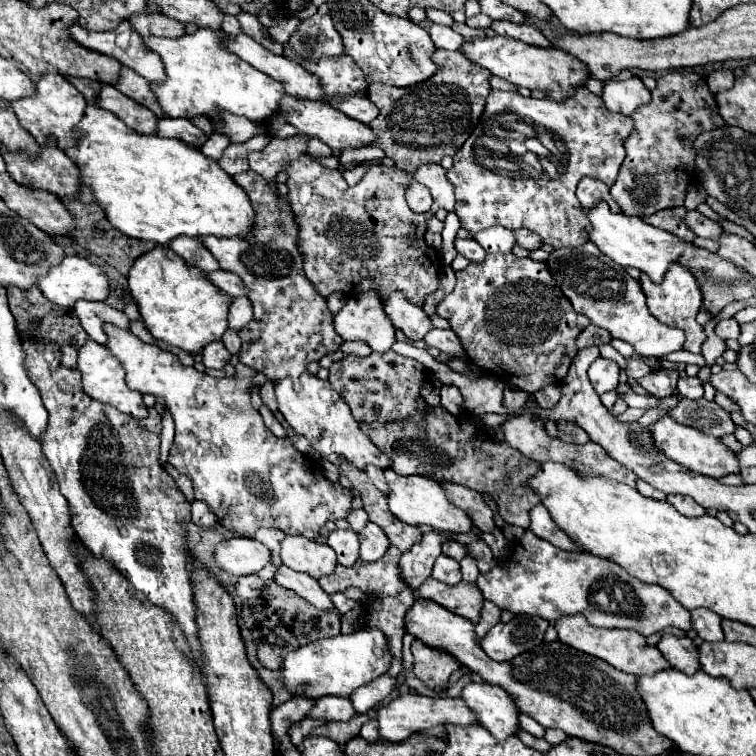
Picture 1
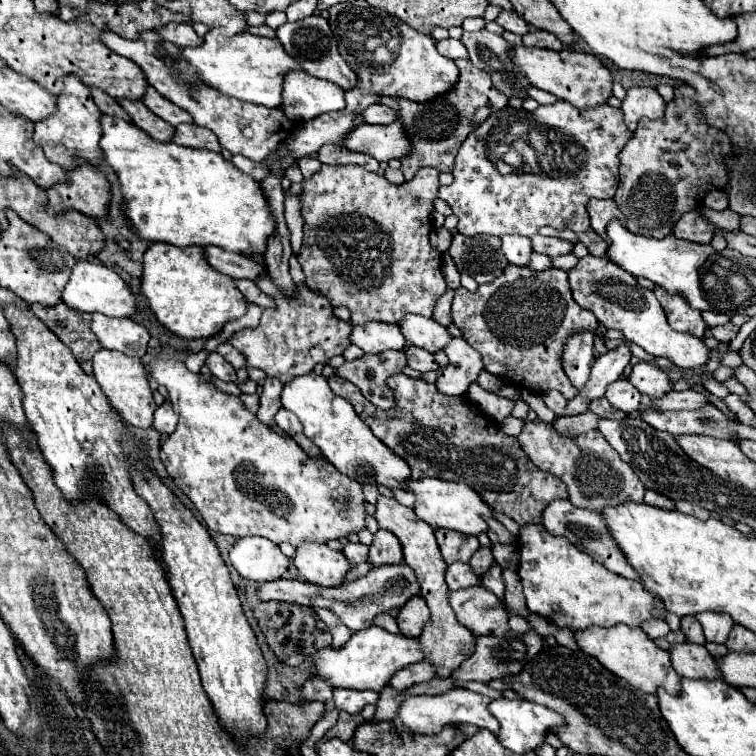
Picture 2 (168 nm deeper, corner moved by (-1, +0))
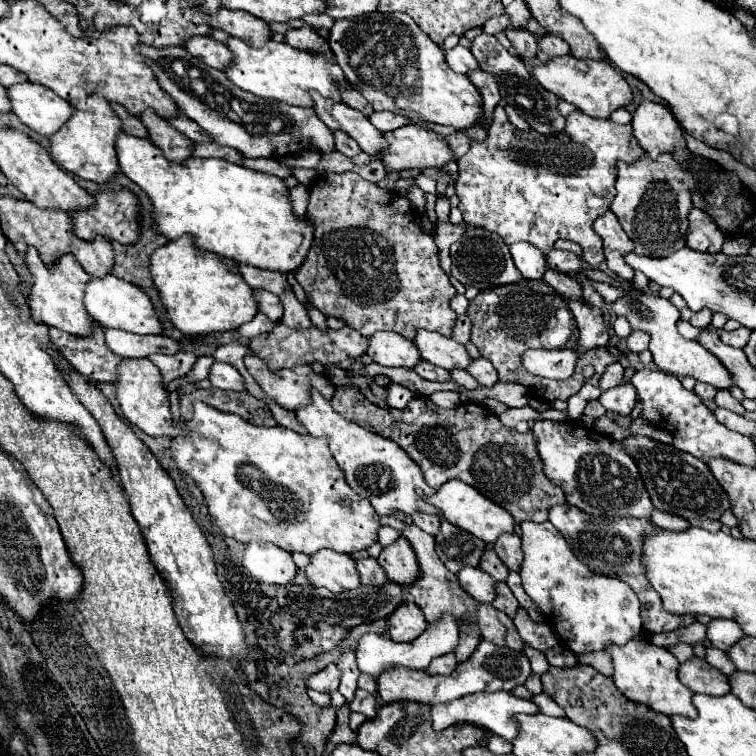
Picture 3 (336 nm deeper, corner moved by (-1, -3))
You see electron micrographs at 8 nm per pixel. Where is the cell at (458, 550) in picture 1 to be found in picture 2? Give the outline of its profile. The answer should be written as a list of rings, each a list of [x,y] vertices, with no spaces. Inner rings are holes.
[[[435,529],[435,537],[447,565],[457,561],[469,563],[471,555],[479,549],[479,541],[473,535],[463,535],[449,529]]]

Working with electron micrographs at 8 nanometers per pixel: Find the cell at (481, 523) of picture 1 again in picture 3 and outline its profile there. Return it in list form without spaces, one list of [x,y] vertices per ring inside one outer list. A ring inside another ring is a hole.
[[[515,532],[499,536],[493,548],[509,570],[519,570],[523,562],[523,550],[521,550],[521,538]]]

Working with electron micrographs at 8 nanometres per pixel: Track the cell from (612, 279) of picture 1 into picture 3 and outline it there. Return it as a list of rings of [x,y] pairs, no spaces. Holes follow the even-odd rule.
[[[639,290],[639,294],[627,294],[611,304],[611,312],[617,318],[627,318],[631,324],[631,330],[643,330],[651,336],[649,350],[653,354],[653,362],[667,374],[673,376],[693,376],[699,382],[713,384],[719,390],[727,390],[733,386],[729,372],[725,366],[709,352],[705,350],[697,340],[687,340],[677,332],[677,320],[679,320],[679,310],[665,298],[647,294]]]

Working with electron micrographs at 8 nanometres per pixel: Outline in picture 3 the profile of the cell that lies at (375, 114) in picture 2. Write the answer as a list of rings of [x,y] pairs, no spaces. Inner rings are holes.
[[[373,112],[369,116],[371,124],[381,130],[381,132],[389,132],[389,130],[395,130],[395,128],[401,128],[401,126],[407,126],[411,120],[407,120],[405,116],[401,114],[395,114],[395,112]]]

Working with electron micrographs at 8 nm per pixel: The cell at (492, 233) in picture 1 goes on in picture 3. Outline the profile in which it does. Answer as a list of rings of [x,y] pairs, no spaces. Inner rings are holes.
[[[515,242],[515,244],[511,244],[511,256],[515,260],[517,270],[525,278],[533,278],[533,280],[543,278],[547,264],[545,264],[545,256],[543,256],[543,252],[539,252],[539,248],[535,248],[533,244],[527,244],[527,242]]]

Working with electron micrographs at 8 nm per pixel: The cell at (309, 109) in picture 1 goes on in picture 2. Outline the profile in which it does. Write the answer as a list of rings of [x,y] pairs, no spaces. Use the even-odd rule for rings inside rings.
[[[399,121],[389,125],[363,123],[345,137],[345,147],[357,153],[367,153],[377,161],[403,159],[411,153],[411,141]]]

